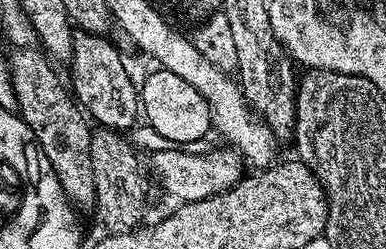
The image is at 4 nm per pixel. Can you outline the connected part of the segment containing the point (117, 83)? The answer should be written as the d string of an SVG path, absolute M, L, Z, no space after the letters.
M75 33L74 51L68 63L70 78L74 81L72 94L83 111L95 123L98 121L99 127L126 132L137 118L139 121L140 90L136 82L130 79L121 52L109 42L110 40L101 34Z

